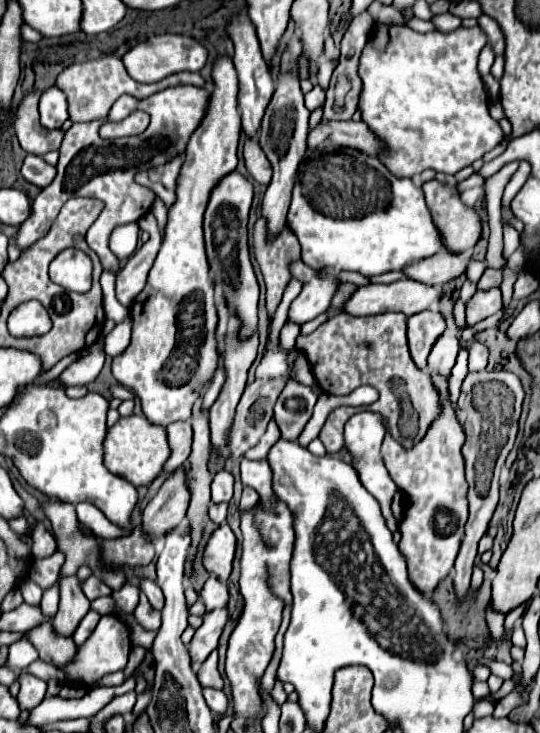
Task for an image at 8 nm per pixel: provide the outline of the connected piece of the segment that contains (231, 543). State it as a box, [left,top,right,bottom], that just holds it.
[204,524,236,580]

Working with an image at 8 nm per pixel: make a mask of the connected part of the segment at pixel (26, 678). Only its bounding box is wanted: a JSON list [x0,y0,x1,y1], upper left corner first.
[18,672,46,710]

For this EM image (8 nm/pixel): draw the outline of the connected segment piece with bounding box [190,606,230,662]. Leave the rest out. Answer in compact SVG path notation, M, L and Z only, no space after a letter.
M228 606L216 608L204 616L204 624L196 630L190 642L190 658L192 662L204 662L212 650L218 648L218 640L224 632L224 626L230 618Z

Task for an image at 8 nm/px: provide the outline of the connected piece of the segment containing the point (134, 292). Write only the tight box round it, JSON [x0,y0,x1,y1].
[116,214,160,308]

